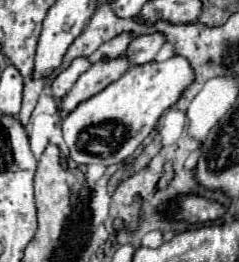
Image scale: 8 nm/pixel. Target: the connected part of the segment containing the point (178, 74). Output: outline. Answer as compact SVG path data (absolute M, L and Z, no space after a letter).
M172 56L166 62L150 62L128 68L128 72L106 86L106 90L82 102L62 120L62 134L68 146L68 156L76 164L102 166L126 160L154 130L162 112L176 104L176 100L192 80L194 72L188 60L182 56Z

